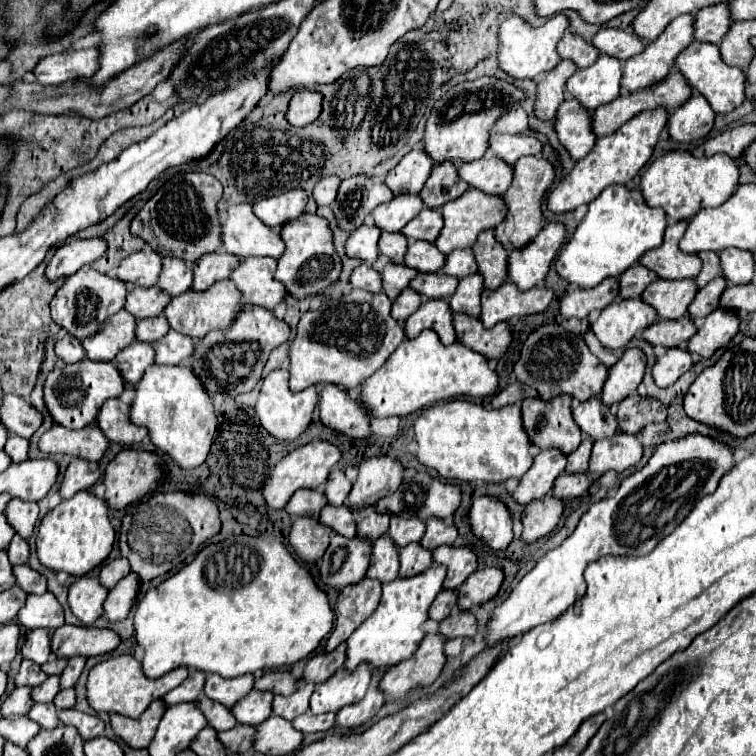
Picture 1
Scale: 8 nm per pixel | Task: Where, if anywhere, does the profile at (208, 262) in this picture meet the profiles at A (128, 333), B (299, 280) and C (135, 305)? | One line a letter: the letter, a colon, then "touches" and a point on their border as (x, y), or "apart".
A: apart
B: apart
C: apart

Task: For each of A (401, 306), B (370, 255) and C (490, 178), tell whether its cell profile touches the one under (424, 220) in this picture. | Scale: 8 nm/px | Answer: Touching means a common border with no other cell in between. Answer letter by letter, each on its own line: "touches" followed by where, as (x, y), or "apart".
A: apart
B: apart
C: apart

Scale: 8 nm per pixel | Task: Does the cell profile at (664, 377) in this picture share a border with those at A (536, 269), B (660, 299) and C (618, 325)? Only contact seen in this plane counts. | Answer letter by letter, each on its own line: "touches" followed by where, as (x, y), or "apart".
A: apart
B: apart
C: apart

